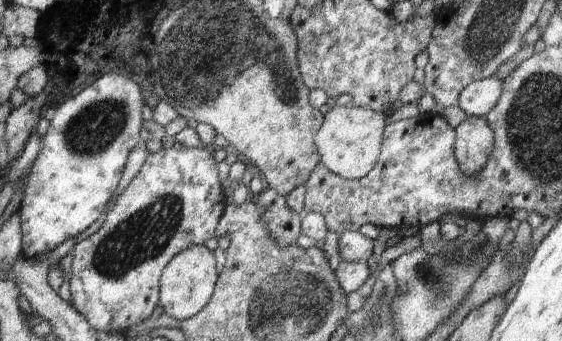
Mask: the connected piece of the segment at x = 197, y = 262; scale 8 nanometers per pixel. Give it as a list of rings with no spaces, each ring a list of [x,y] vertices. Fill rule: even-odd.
[[[204,244],[180,251],[167,263],[160,277],[159,301],[167,315],[186,320],[197,315],[211,301],[218,280],[215,255]]]

